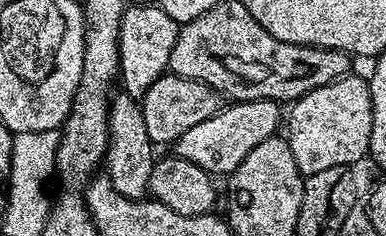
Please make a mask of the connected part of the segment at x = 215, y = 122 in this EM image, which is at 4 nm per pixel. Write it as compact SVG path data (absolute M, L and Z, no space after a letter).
M267 98L226 104L216 112L216 116L188 128L188 132L181 134L178 141L173 143L172 150L177 157L200 164L200 168L212 176L229 176L248 156L248 152L256 148L256 144L264 144L264 140L275 137L283 122L283 107Z

